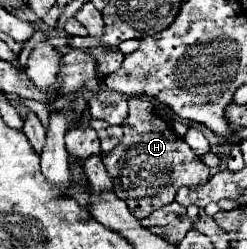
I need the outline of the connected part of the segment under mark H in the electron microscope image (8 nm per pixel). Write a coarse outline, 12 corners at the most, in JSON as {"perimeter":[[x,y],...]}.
{"perimeter":[[129,98],[103,164],[135,218],[211,170],[149,100]]}

